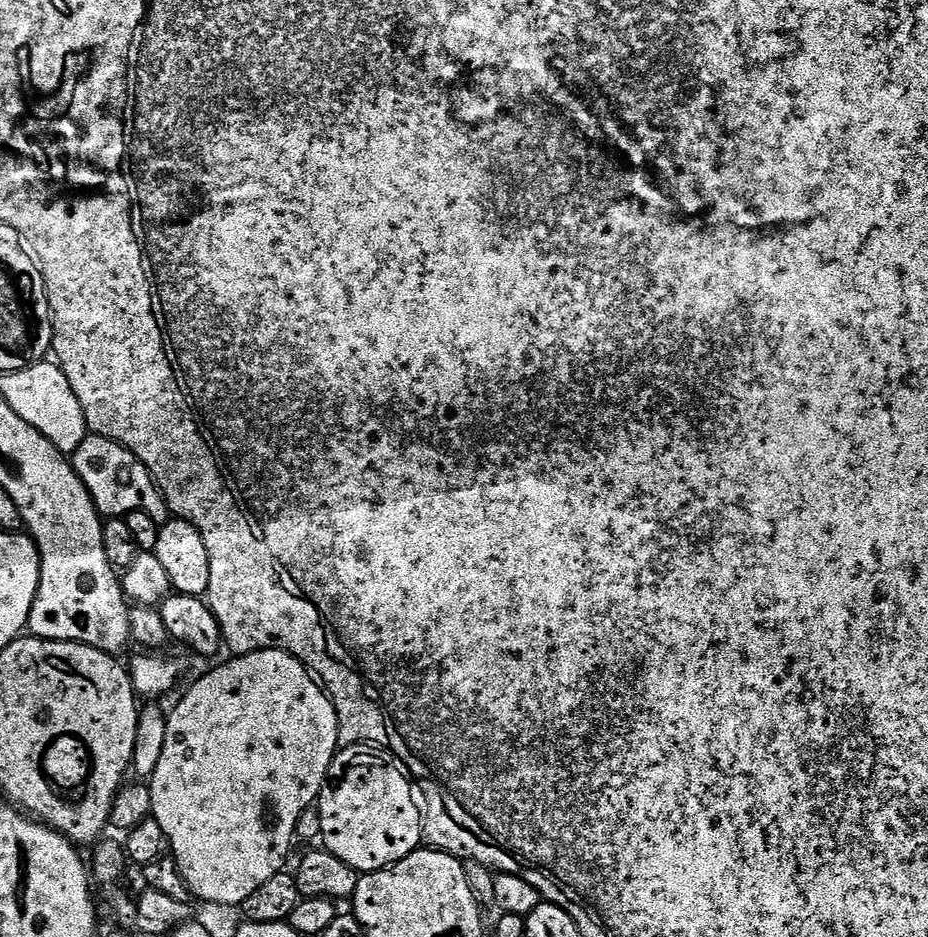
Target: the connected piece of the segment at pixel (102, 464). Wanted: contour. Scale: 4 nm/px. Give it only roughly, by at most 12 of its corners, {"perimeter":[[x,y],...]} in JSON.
{"perimeter":[[89,434],[70,462],[103,517],[171,519],[128,448]]}

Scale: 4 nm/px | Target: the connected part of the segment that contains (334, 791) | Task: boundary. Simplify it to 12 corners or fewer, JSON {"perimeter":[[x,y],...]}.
{"perimeter":[[341,749],[316,803],[322,846],[358,874],[421,847],[379,749]]}

